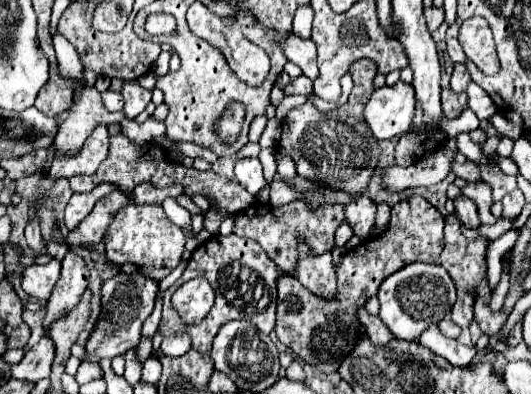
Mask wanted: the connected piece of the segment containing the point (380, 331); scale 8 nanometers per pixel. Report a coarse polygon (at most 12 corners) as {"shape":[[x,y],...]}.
{"shape":[[365,309],[357,311],[373,345],[387,345],[393,339],[379,317]]}

